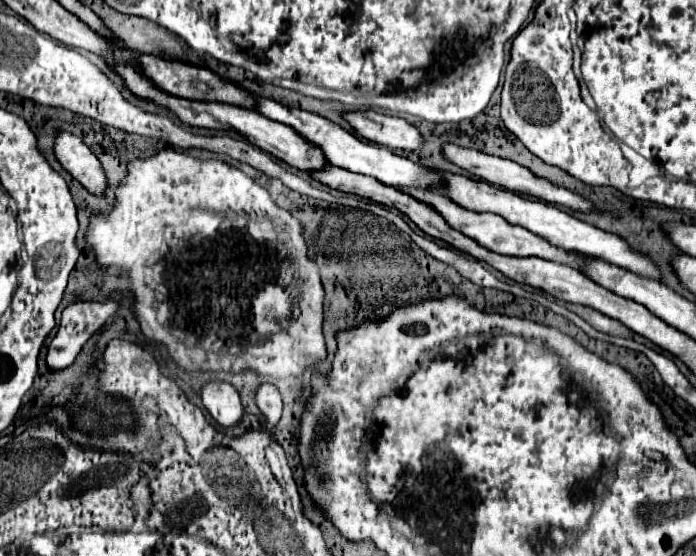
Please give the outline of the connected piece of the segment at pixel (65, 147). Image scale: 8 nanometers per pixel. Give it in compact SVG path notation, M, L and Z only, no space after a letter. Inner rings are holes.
M59 131L55 139L55 155L59 163L93 195L103 195L107 189L105 169L91 149L75 135Z

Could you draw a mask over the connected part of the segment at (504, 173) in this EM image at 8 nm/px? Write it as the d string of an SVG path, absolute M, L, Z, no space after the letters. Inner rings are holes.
M445 143L441 145L441 151L443 151L443 157L469 171L471 175L491 183L491 185L499 185L499 187L505 187L509 191L515 191L515 193L521 193L521 195L529 195L529 197L535 197L535 199L541 199L541 201L549 201L549 203L561 203L561 205L567 205L567 207L573 207L577 211L589 211L591 209L591 203L585 199L585 197L579 197L577 193L571 193L569 189L563 189L563 187L555 187L551 185L549 181L543 181L539 177L535 177L529 169L509 161L509 159L501 159L501 157L493 157L493 155L487 155L487 153L481 153L477 149L467 149L467 147L459 147L459 145L453 145L453 143Z

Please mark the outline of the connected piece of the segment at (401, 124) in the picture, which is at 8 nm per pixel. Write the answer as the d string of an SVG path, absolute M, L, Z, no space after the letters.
M367 109L343 113L343 119L367 141L385 145L389 149L415 151L423 145L423 137L417 131L417 127L413 127L401 117L389 117L373 109Z

